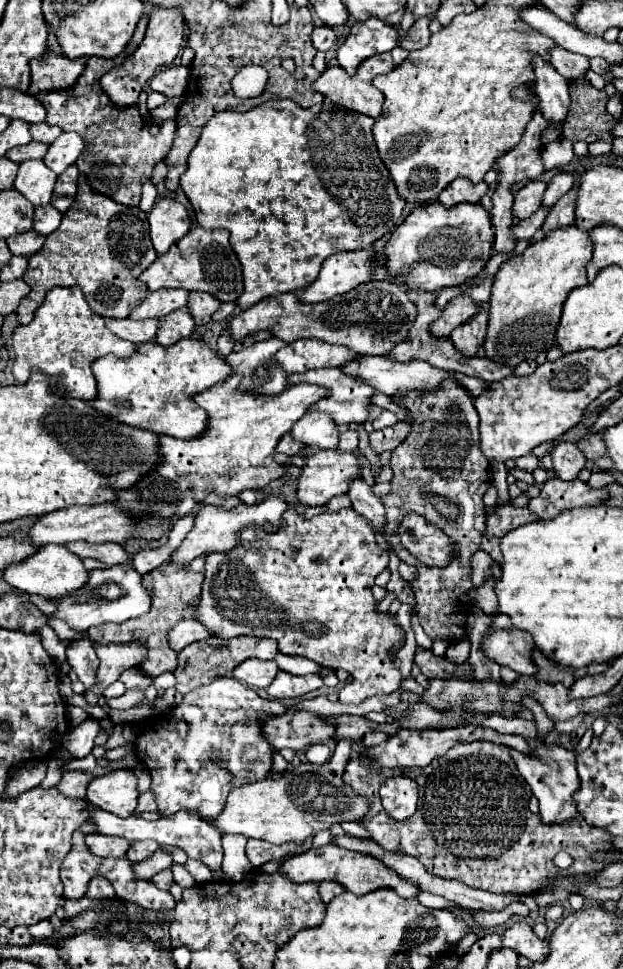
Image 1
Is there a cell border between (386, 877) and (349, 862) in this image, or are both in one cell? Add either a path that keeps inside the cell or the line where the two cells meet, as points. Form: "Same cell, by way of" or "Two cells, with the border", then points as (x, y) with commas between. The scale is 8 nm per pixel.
Same cell, by way of (369, 865)

